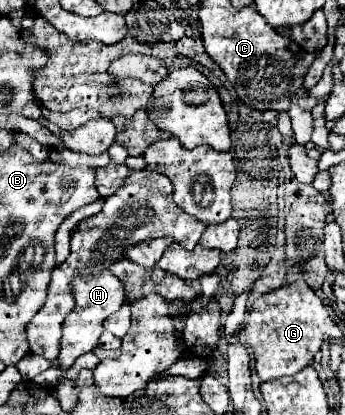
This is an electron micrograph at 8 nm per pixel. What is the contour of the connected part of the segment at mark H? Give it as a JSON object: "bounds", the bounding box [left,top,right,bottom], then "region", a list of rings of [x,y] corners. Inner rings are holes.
{"bounds":[55,271,125,373],"region":[[[97,271],[95,275],[75,275],[71,281],[75,309],[67,315],[63,323],[63,337],[61,337],[61,353],[55,363],[65,373],[79,355],[93,351],[99,345],[99,335],[103,333],[103,321],[115,313],[125,303],[125,289],[123,283],[111,275],[111,271]]]}

